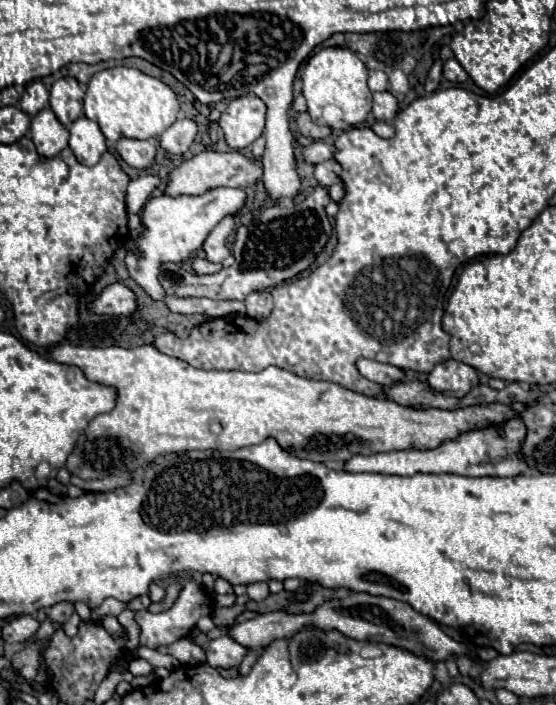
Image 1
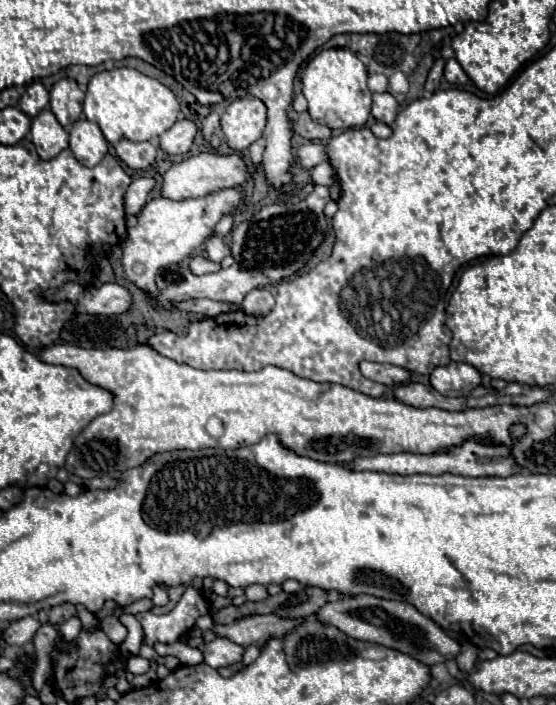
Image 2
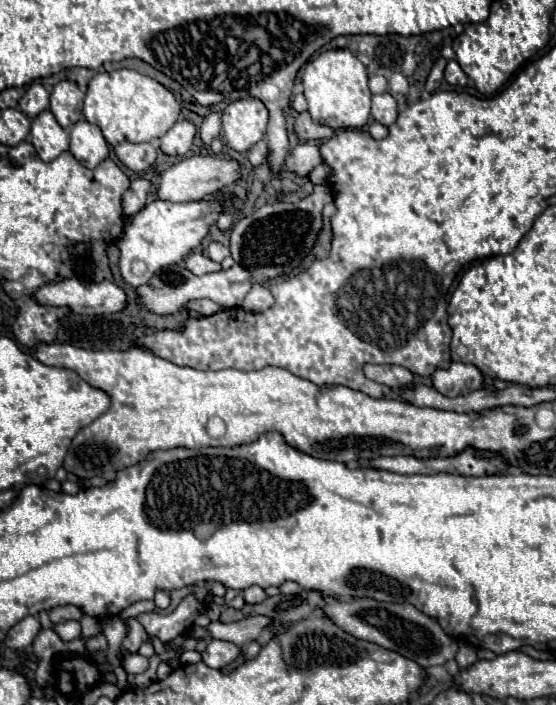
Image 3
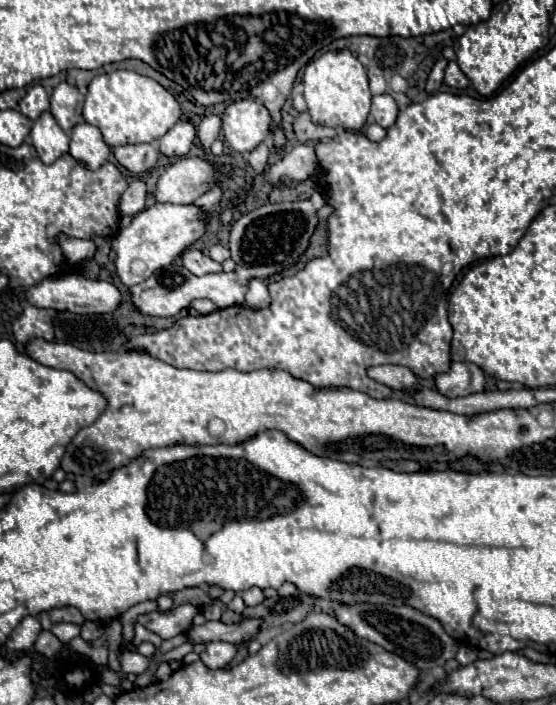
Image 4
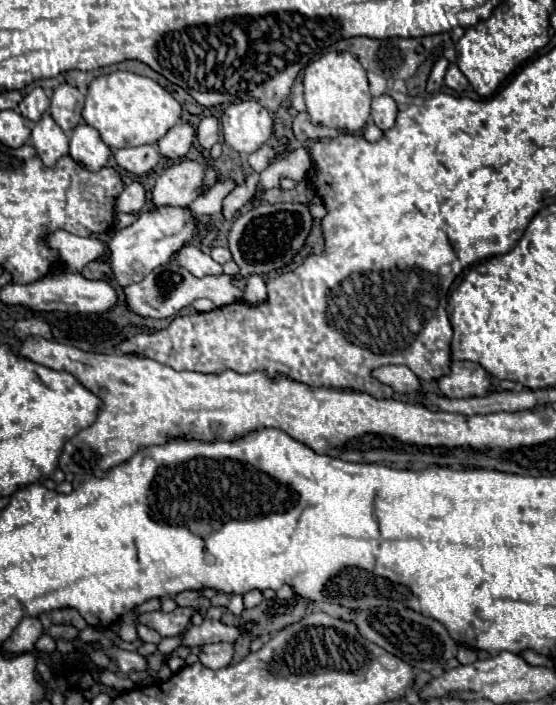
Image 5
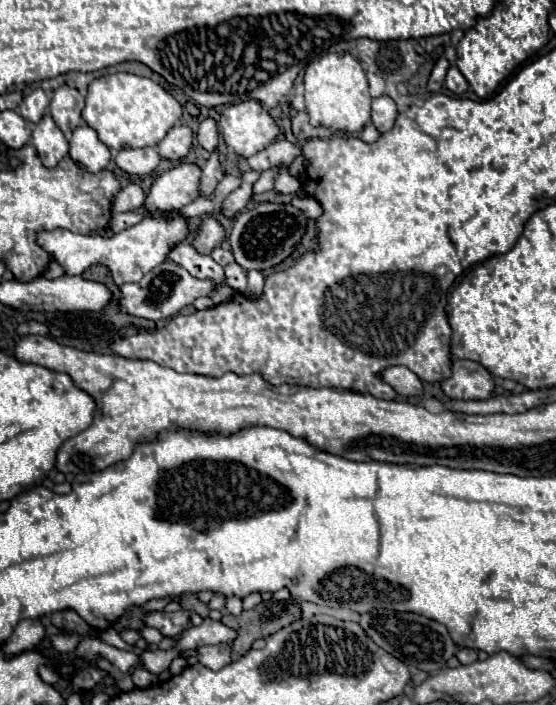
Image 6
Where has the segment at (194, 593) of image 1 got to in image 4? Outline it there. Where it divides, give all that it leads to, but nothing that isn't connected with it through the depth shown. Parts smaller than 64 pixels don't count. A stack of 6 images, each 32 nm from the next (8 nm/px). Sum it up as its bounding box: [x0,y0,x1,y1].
[138,604,198,638]

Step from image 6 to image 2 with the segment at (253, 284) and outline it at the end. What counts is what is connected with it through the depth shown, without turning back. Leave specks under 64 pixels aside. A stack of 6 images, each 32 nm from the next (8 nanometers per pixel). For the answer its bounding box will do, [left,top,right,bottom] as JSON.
[242,288,274,316]

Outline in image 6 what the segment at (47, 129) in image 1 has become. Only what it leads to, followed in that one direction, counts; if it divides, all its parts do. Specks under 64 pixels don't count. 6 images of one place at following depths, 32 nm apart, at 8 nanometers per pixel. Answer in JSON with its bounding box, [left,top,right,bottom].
[32,114,68,168]

